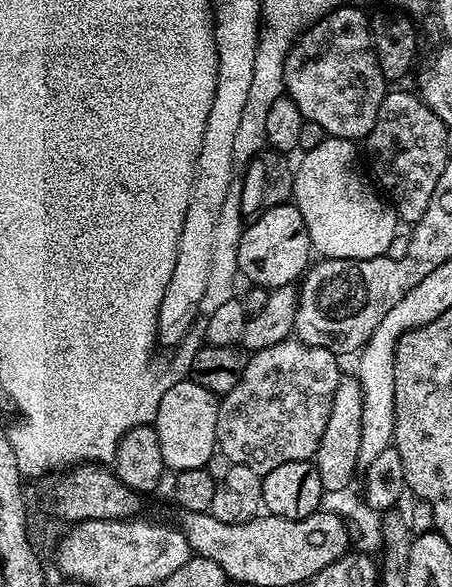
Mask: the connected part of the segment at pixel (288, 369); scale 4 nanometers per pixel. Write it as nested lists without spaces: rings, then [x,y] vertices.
[[[288,339],[273,347],[256,350],[248,358],[236,387],[220,400],[216,442],[227,461],[249,466],[262,475],[283,462],[310,460],[319,449],[320,437],[332,409],[333,395],[339,386],[341,370],[337,361],[338,356],[331,350],[320,345],[308,345],[299,339]]]

